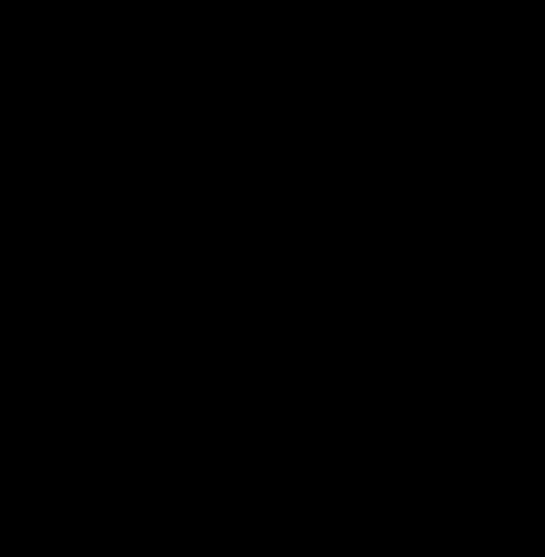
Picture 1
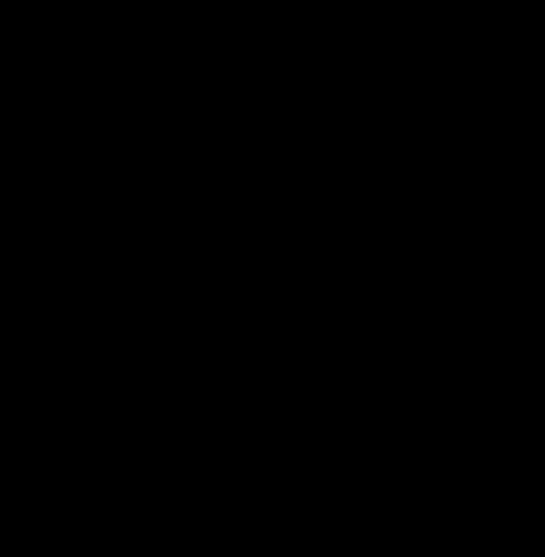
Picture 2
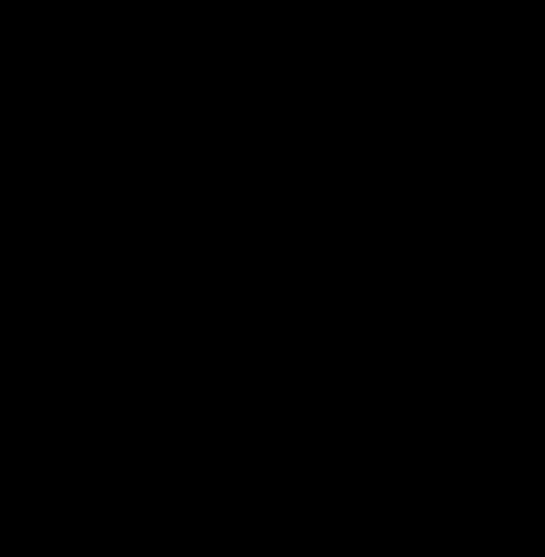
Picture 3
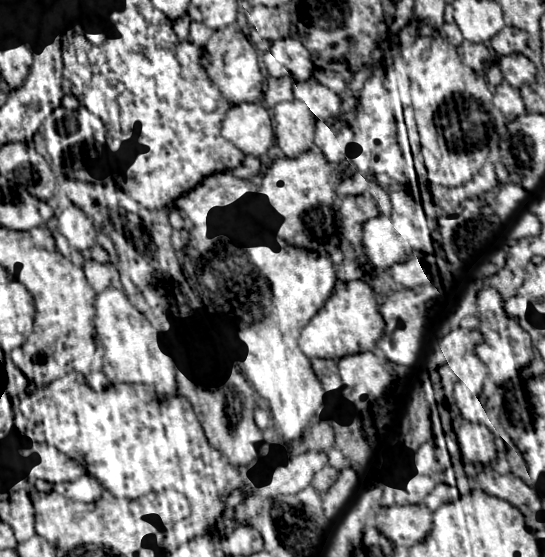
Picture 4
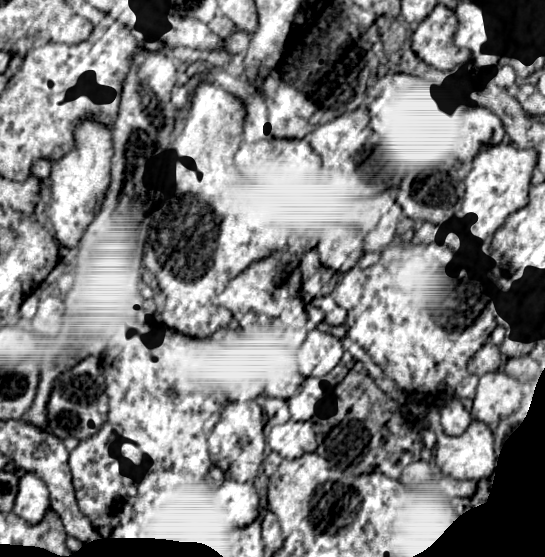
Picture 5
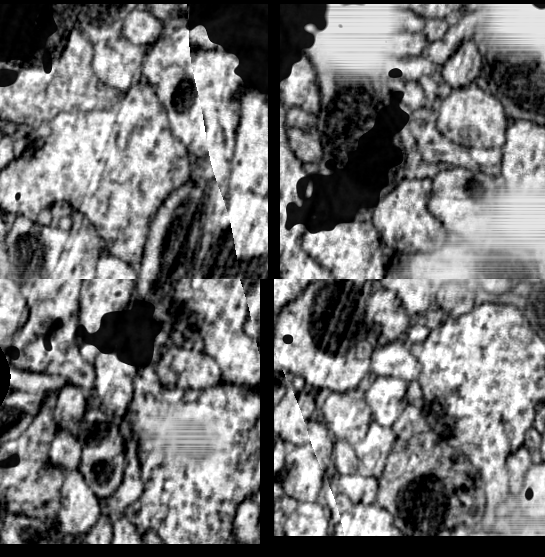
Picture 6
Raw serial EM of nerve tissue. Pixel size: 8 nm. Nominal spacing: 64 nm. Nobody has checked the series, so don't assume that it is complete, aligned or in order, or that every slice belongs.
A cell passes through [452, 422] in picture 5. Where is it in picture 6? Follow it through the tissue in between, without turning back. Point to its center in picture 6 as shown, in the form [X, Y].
[519, 461]

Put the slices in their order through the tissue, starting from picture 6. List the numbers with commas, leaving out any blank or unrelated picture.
6, 4, 5

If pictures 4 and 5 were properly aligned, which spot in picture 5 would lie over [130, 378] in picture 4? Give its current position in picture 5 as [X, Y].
[68, 160]

